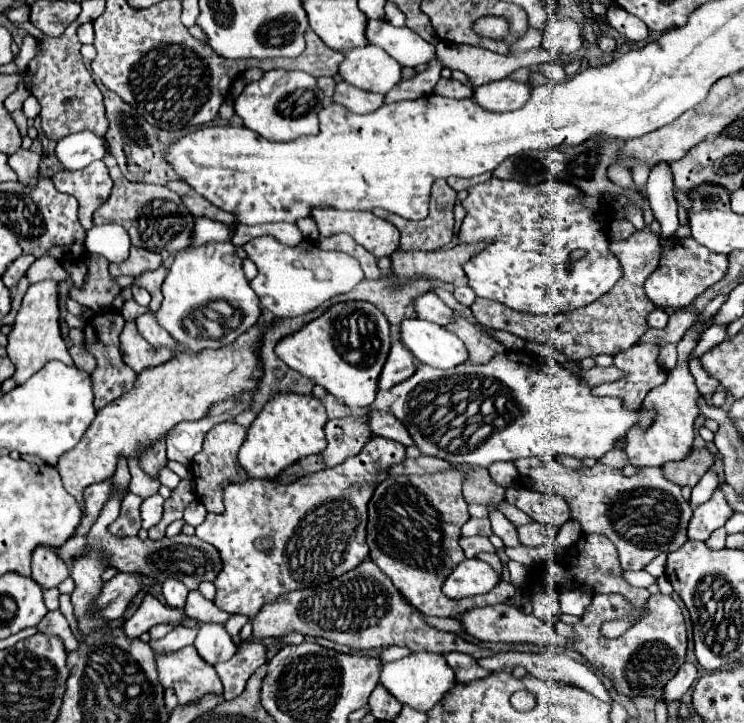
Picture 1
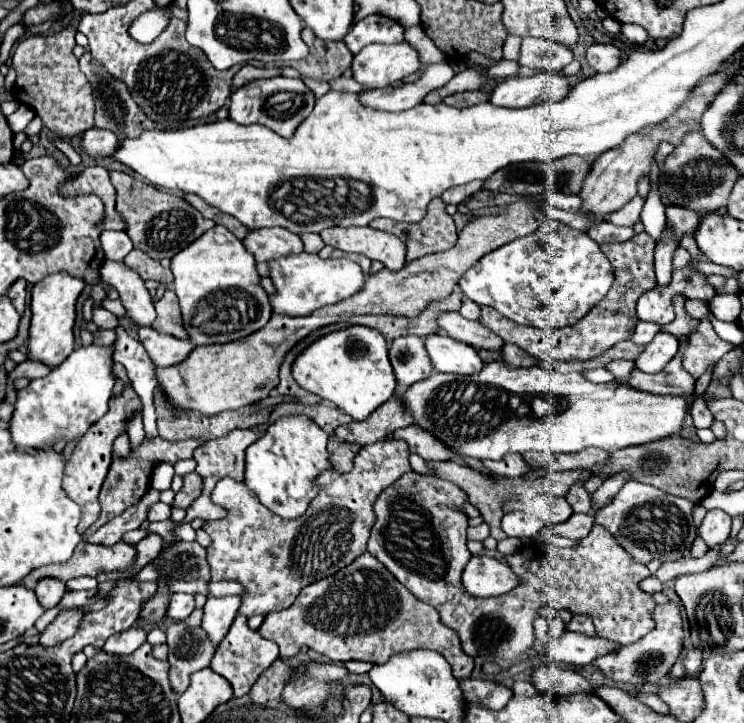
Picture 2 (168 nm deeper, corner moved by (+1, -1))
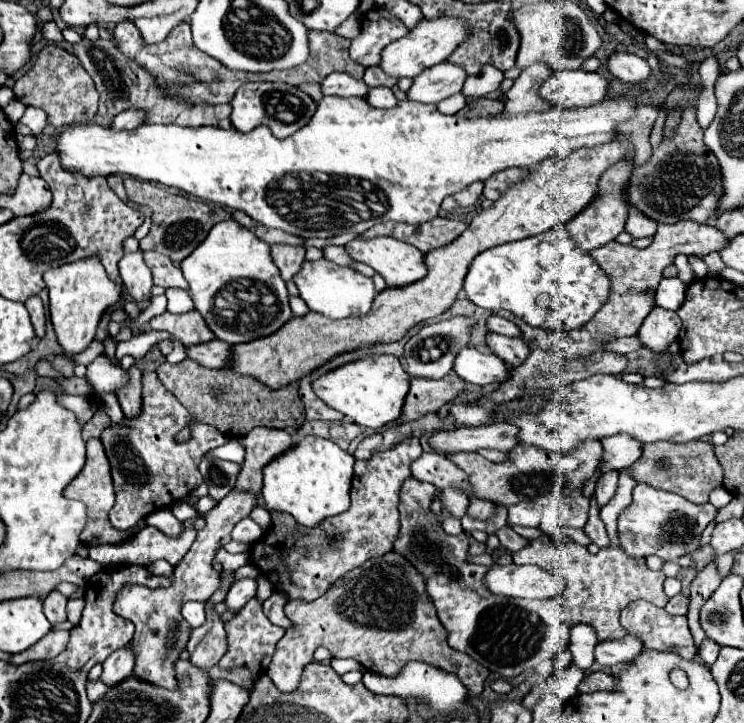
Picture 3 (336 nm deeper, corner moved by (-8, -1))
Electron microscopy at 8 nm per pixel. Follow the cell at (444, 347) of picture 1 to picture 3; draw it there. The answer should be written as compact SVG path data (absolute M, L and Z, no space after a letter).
M465 348L455 358L453 368L465 382L487 386L493 382L509 380L509 366L493 352L479 352L477 348Z

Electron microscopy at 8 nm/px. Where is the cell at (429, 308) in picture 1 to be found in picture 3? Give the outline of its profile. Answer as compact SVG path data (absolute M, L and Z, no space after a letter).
M489 334L487 346L513 368L521 366L531 352L529 346L525 346L525 340L521 342L521 338L507 338L507 336L501 336L501 334Z

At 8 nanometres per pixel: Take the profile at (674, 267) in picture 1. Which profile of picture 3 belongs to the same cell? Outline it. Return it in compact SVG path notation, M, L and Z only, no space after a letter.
M653 308L639 330L639 342L643 348L653 352L667 352L667 348L677 340L681 330L681 318L671 310Z

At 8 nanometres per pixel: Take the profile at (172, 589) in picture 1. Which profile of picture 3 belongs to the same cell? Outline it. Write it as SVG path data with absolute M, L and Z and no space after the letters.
M187 602L181 612L183 612L183 618L185 618L193 628L197 628L197 626L201 626L201 624L205 622L203 602Z

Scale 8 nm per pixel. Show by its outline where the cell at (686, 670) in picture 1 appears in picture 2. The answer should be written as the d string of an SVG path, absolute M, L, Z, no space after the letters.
M688 650L686 656L684 656L684 660L682 660L682 664L684 664L686 676L696 676L698 670L700 670L700 664L702 664L700 650Z

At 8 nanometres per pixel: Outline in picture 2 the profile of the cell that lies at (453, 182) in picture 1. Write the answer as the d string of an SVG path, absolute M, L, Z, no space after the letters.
M476 180L476 182L468 182L468 184L464 184L464 186L452 186L450 190L446 190L446 192L442 194L442 200L444 200L446 204L460 204L460 202L468 200L476 190L480 190L482 184L484 184L484 182Z

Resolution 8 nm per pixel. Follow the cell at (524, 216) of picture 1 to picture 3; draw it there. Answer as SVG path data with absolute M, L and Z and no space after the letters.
M557 226L553 230L547 230L545 234L537 234L533 238L519 242L501 244L497 248L489 248L479 256L475 256L465 276L463 290L475 306L487 308L491 312L509 310L523 322L537 328L573 330L589 322L603 306L603 302L609 296L609 278L597 266L597 262L593 262L589 254L583 254L581 250L577 250L577 246L573 246L573 238L567 236L567 230L563 226Z

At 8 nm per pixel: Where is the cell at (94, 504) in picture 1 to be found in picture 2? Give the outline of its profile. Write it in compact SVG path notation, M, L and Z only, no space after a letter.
M154 438L154 440L144 440L140 448L136 448L134 452L130 452L128 458L116 458L112 460L112 466L110 466L110 472L102 484L102 490L100 490L100 506L102 506L102 512L100 512L100 518L84 532L84 536L90 536L94 534L102 524L106 524L108 520L112 520L114 516L122 514L128 506L132 506L134 502L138 502L142 498L142 494L148 490L150 486L150 476L152 476L152 468L158 464L158 462L176 462L176 460L182 460L182 458L192 458L192 450L202 444L202 440L182 440L182 442L166 442L162 438Z

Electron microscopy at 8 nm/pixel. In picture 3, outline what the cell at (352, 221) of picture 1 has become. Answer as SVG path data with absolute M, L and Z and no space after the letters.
M355 238L345 248L347 248L347 252L349 252L349 256L353 260L367 264L377 274L381 274L387 286L407 286L407 284L413 284L413 282L417 282L417 280L427 276L425 254L421 250L417 250L415 246L411 246L407 242L401 242L397 238L373 238L373 240Z

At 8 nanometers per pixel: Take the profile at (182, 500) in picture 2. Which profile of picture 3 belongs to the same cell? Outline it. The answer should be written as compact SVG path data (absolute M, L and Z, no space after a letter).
M203 458L199 464L199 472L205 478L205 484L209 486L209 496L213 496L215 500L225 498L225 494L235 488L239 470L241 464L219 458Z

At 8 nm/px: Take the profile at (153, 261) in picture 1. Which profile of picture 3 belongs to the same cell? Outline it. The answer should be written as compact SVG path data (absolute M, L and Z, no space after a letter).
M145 252L145 264L153 272L153 284L163 288L183 288L183 290L189 288L181 268L177 268L165 254Z

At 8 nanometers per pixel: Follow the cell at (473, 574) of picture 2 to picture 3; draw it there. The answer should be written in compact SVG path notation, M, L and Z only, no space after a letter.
M491 566L485 584L491 592L501 596L515 596L515 598L535 598L547 600L555 598L565 590L565 580L557 574L551 574L537 566Z

